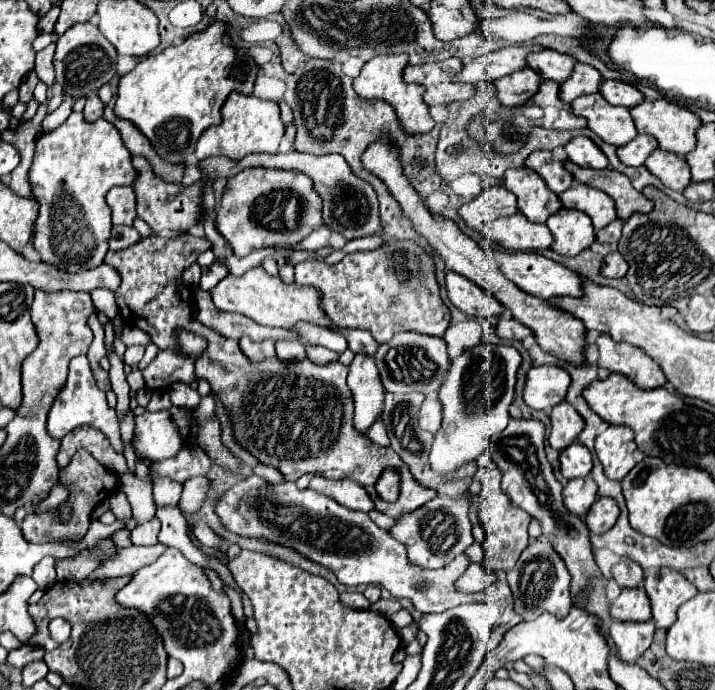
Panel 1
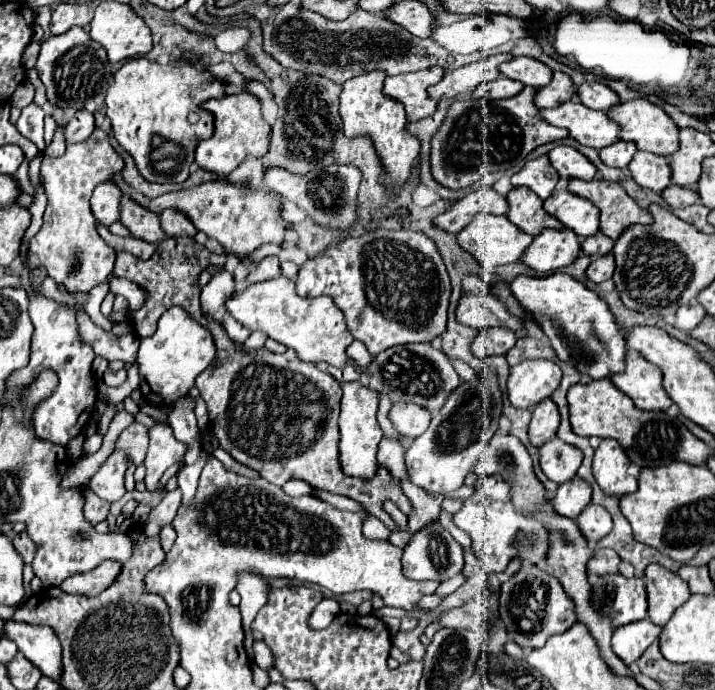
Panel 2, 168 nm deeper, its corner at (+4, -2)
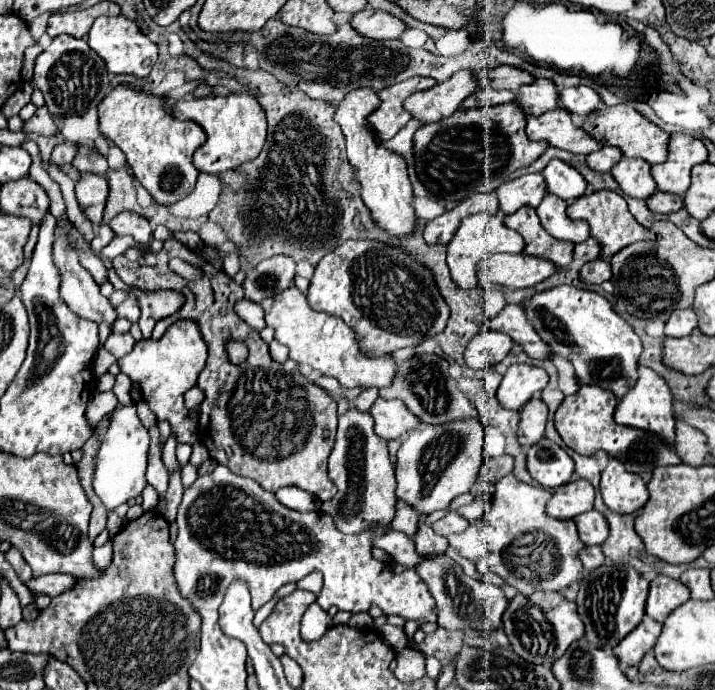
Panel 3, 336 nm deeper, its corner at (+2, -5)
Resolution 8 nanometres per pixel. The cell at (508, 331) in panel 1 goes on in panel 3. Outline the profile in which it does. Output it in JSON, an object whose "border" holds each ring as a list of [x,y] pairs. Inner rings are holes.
{"border":[[[486,329],[468,343],[464,351],[464,361],[472,369],[486,369],[500,363],[508,355],[512,345],[514,341],[508,335],[498,333],[494,329]]]}

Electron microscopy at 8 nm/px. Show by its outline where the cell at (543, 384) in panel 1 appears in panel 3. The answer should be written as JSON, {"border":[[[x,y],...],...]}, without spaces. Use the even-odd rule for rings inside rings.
{"border":[[[510,365],[498,387],[498,401],[506,409],[520,411],[536,391],[546,389],[548,373],[542,367],[534,365]]]}

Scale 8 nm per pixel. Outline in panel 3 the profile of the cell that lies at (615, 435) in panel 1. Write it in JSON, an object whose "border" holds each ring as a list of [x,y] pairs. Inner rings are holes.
{"border":[[[614,457],[608,459],[608,465],[602,471],[600,491],[604,503],[616,513],[634,513],[648,501],[646,483],[640,481],[638,475],[628,473],[622,461],[616,461]]]}

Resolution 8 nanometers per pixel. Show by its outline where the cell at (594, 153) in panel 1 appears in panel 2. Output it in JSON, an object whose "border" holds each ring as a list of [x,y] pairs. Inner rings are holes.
{"border":[[[570,146],[552,148],[548,152],[548,160],[564,180],[592,180],[596,176],[596,168],[590,164],[590,160],[586,160],[578,150]]]}

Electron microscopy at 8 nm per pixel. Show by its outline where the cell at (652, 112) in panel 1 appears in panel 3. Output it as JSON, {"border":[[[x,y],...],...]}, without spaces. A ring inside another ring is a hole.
{"border":[[[630,105],[600,107],[594,113],[590,113],[588,117],[584,117],[582,127],[588,129],[596,137],[596,141],[600,141],[602,145],[620,147],[626,157],[642,157],[652,165],[664,163],[668,159],[668,139],[670,139],[670,135],[666,131],[662,131],[658,125],[654,125],[652,121],[648,121],[642,113],[638,113]]]}

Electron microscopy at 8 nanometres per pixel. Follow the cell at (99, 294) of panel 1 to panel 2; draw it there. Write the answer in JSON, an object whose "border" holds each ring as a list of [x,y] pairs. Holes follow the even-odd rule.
{"border":[[[96,128],[88,140],[68,146],[64,156],[46,156],[42,160],[40,174],[46,182],[44,188],[48,204],[40,232],[30,240],[30,252],[38,256],[48,276],[68,292],[88,292],[112,272],[116,252],[96,232],[96,218],[90,210],[90,196],[96,184],[108,182],[112,174],[122,172],[122,168],[122,158],[112,148],[108,134],[100,128]]]}

